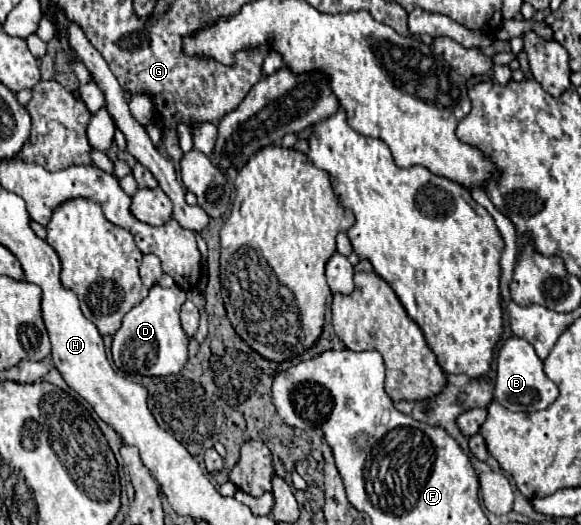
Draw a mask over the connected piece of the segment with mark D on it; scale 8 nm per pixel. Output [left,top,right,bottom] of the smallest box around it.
[112,285,188,375]

